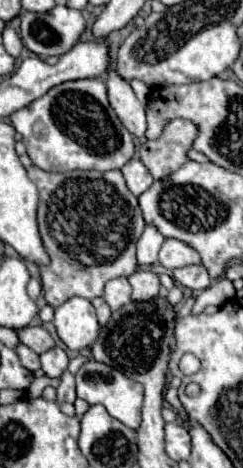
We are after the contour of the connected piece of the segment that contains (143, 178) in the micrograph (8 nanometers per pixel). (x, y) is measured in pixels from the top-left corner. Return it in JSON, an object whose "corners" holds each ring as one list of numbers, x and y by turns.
{"corners":[[137,158,129,160,129,162,121,168,121,172,123,172,125,180,127,180,127,188,129,188,135,196,141,196,141,194,153,184,153,176,149,174,147,166,145,166,141,160,137,160]]}

